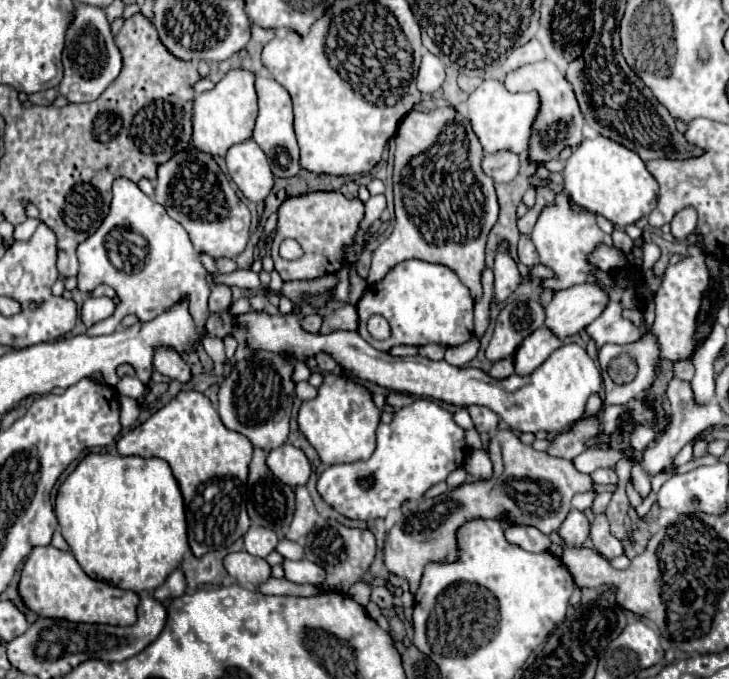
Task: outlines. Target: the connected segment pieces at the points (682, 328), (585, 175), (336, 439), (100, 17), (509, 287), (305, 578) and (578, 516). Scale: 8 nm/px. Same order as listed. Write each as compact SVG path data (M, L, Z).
M698 234L690 236L688 244L688 256L676 264L668 266L664 272L662 286L656 292L656 320L652 324L654 334L660 340L662 346L662 358L666 360L686 360L692 356L694 350L694 330L696 330L696 316L702 304L702 296L708 288L708 270L704 264L704 252L698 248Z
M596 136L584 140L564 166L564 190L584 210L600 214L618 228L636 224L656 208L658 184L646 170L640 156L614 140Z
M334 374L324 376L324 384L318 388L318 396L314 400L302 402L298 412L300 432L316 448L320 460L326 466L368 460L376 448L378 422L380 410L374 406L368 390Z
M78 4L74 10L74 20L66 30L64 46L64 78L58 86L58 92L68 98L68 102L92 102L96 100L120 74L122 56L114 44L110 22L104 8Z
M502 248L496 254L496 262L494 262L494 300L504 302L518 288L520 282L522 282L522 276L518 272L516 262Z
M284 560L284 578L290 582L324 582L326 572L322 572L322 568L318 568L316 564L310 564L310 560Z
M572 510L560 526L558 534L564 540L564 546L582 546L590 534L590 524L582 512Z

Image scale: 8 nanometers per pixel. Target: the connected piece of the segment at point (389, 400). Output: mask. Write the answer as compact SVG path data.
M390 392L386 396L386 404L388 406L394 406L394 408L402 408L402 406L408 406L412 402L412 396L408 394L400 394L400 392Z

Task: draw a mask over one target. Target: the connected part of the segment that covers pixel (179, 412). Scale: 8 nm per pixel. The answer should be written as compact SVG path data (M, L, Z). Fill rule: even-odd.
M180 392L144 424L126 432L116 442L116 448L122 456L156 456L170 464L184 496L188 544L196 558L206 552L232 546L246 534L250 520L244 504L244 488L252 444L246 436L238 436L238 432L224 428L216 408L204 394Z

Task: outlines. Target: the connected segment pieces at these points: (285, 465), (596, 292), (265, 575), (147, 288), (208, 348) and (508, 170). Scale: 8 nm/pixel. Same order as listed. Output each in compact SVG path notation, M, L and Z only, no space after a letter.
M282 444L268 454L268 468L272 474L288 486L304 486L310 478L310 462L300 448Z
M576 284L568 290L554 294L546 308L544 326L560 340L582 332L592 320L596 320L604 306L606 294L594 284Z
M234 552L228 554L224 560L226 572L238 582L238 584L254 584L260 586L270 578L270 566L264 558L256 558L246 552Z
M116 178L114 180L114 198L110 212L100 224L100 228L78 246L78 290L92 292L98 284L108 284L116 290L120 304L109 318L96 323L86 332L88 336L112 334L120 326L126 314L136 314L140 322L150 322L160 312L168 310L176 298L188 294L190 314L198 324L198 330L204 332L204 320L208 318L208 272L200 262L198 252L194 250L188 232L168 216L168 212L148 198L138 184Z
M206 336L206 338L202 340L202 345L206 353L214 362L214 374L218 377L221 377L224 373L223 363L226 360L223 340L218 337L212 338L210 336Z
M496 152L494 156L486 156L482 160L482 170L496 184L510 182L518 174L518 156L514 152Z

